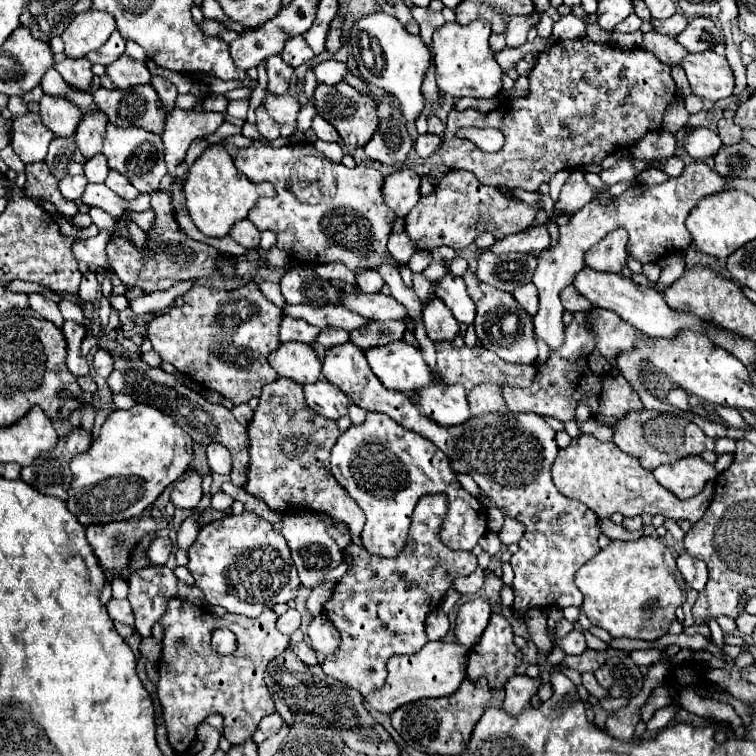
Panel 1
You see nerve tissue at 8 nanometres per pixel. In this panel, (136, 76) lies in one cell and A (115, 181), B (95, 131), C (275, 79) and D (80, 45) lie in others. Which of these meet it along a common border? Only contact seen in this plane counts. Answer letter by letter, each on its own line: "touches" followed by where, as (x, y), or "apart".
A: apart
B: apart
C: apart
D: apart

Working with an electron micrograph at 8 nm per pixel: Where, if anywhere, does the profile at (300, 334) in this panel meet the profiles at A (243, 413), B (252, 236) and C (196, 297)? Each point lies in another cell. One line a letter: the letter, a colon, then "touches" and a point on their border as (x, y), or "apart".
A: apart
B: apart
C: touches (278, 329)

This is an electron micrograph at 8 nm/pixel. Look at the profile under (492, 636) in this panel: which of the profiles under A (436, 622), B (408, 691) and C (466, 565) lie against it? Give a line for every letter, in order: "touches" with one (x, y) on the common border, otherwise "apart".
A: apart
B: touches (466, 664)
C: apart

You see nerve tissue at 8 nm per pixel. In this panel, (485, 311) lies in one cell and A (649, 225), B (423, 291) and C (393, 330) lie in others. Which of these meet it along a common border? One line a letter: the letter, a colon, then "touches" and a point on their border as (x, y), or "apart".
A: touches (533, 326)
B: apart
C: apart

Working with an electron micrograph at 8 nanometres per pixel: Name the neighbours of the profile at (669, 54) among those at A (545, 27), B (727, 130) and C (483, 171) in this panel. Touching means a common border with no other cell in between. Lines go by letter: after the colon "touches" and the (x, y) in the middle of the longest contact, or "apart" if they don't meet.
A: apart
B: apart
C: touches (656, 56)

